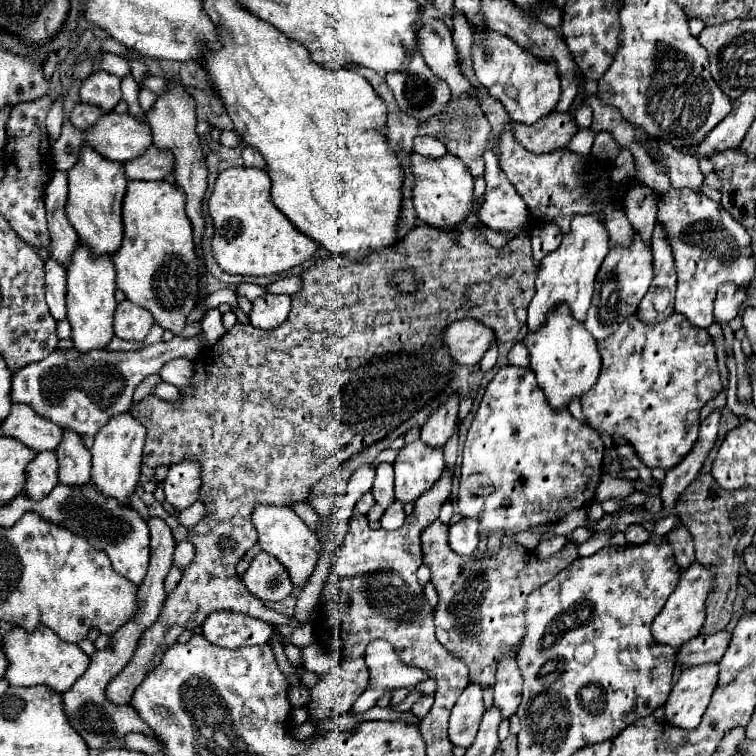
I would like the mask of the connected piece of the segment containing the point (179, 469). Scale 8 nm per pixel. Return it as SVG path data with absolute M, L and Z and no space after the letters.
M182 461L170 465L168 477L164 479L166 501L176 507L176 511L186 509L198 499L200 489L200 465L196 461Z

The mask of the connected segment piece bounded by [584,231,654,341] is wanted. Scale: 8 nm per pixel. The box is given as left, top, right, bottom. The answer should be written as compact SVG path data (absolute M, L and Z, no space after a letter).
M634 231L632 243L628 247L624 245L616 245L614 249L610 249L610 253L606 255L598 275L596 275L596 287L594 287L594 297L592 297L592 305L588 309L588 315L584 319L584 327L592 333L592 337L596 341L606 339L610 333L614 333L618 329L618 323L636 311L636 307L640 305L642 297L646 295L650 283L652 283L652 249L648 243L642 241L640 233Z

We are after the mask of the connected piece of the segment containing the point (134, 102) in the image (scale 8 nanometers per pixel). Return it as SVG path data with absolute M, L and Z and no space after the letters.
M128 75L128 77L122 79L122 99L128 103L128 111L134 117L140 117L142 121L146 121L144 111L138 105L138 91L140 91L140 87L138 87L138 83L136 83L136 79L132 75Z

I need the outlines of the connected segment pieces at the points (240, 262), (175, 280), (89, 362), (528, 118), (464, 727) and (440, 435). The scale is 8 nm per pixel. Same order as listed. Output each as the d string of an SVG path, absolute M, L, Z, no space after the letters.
M228 167L220 171L208 199L208 213L214 221L212 251L226 273L276 275L284 273L314 255L318 243L292 225L292 221L270 201L270 177L264 169Z
M168 181L128 183L122 205L122 221L124 239L118 251L112 253L118 289L126 293L126 299L148 309L158 325L180 335L200 293L200 263L192 223L184 211L184 193Z
M174 337L172 341L154 343L140 351L86 351L56 349L48 359L22 367L12 377L12 401L30 405L38 415L50 419L60 427L70 427L80 435L94 437L100 421L130 409L132 393L146 375L158 373L162 365L176 357L194 359L202 349L200 337Z
M482 29L480 35L480 41L474 37L472 43L472 65L476 79L494 99L502 101L510 119L518 123L536 123L536 119L552 113L560 99L556 63L544 63L544 59L536 59L532 51L526 51L514 39L508 39L498 31Z
M468 683L460 699L456 701L449 718L448 738L450 741L454 745L470 747L476 737L482 713L484 713L482 687L476 687L476 683Z
M458 393L444 397L440 407L436 411L432 411L428 415L426 423L422 425L420 439L424 439L428 445L444 445L456 427L458 401L460 401Z

